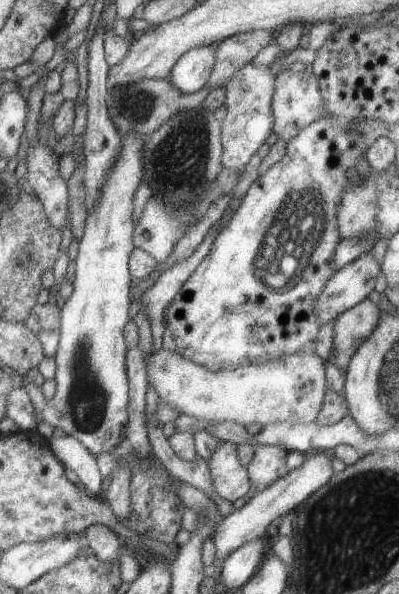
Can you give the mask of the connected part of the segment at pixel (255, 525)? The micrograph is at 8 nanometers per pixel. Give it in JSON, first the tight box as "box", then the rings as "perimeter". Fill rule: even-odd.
{"box":[211,451,334,562],"perimeter":[[[322,451],[312,457],[306,457],[301,467],[289,471],[287,475],[270,484],[267,488],[255,492],[255,495],[246,501],[241,509],[234,510],[230,515],[223,518],[216,525],[211,536],[215,546],[214,559],[223,562],[241,545],[263,536],[265,531],[270,531],[272,526],[287,511],[294,509],[303,499],[306,499],[311,493],[322,487],[334,475],[330,467],[331,458],[327,458],[325,452]]]}

